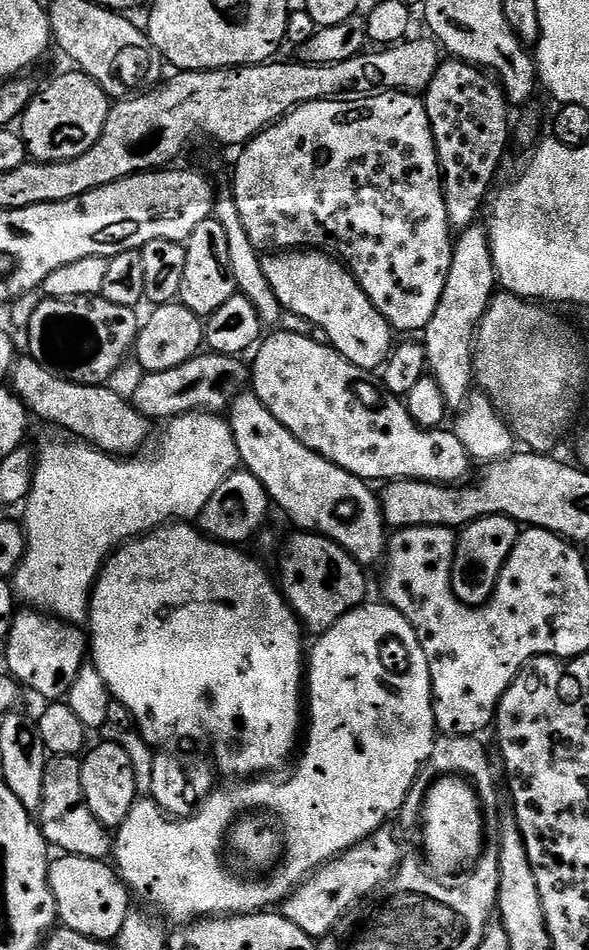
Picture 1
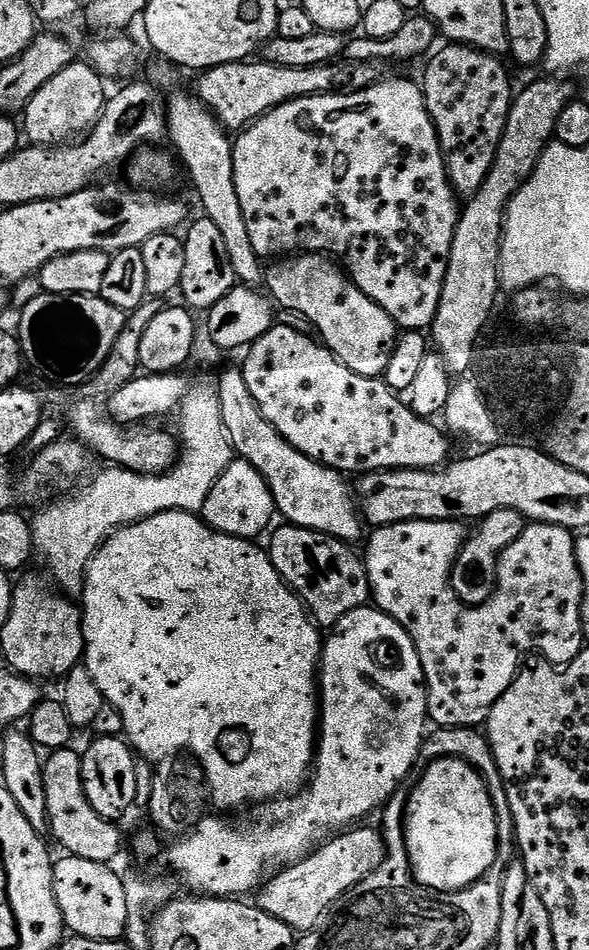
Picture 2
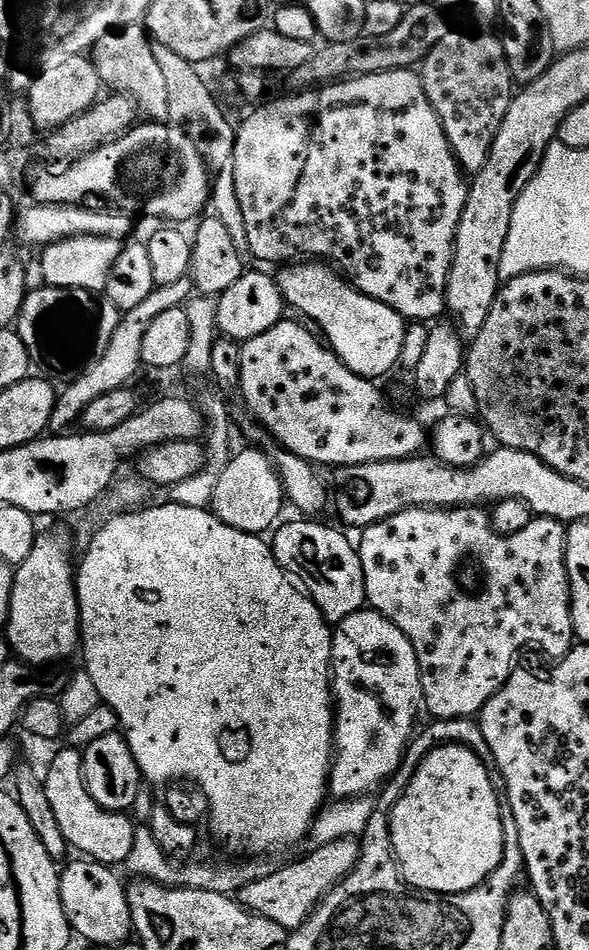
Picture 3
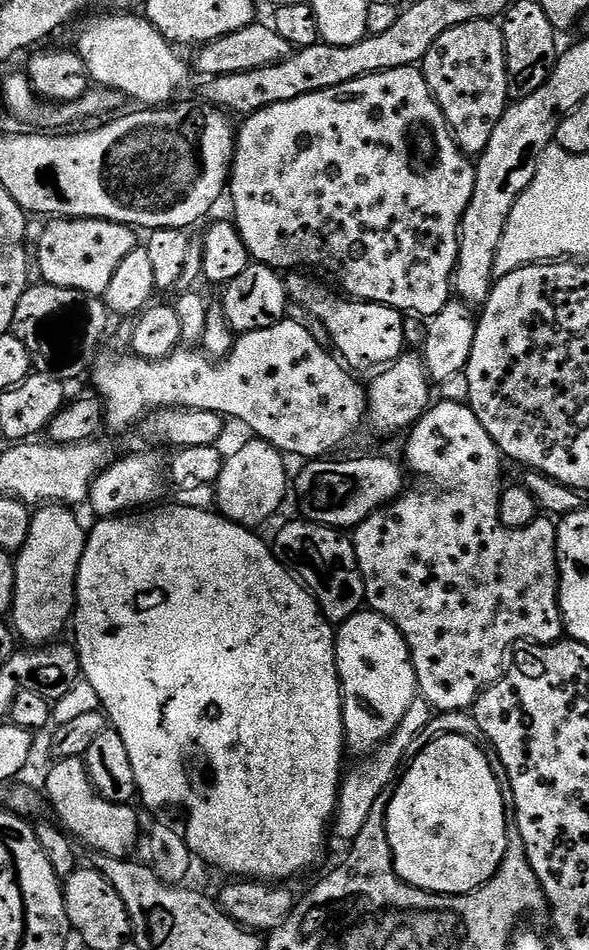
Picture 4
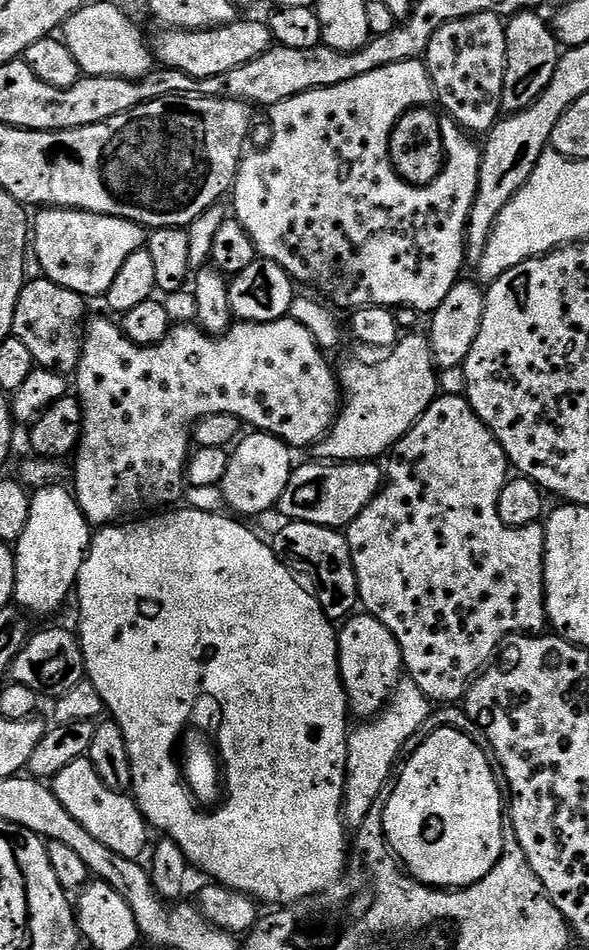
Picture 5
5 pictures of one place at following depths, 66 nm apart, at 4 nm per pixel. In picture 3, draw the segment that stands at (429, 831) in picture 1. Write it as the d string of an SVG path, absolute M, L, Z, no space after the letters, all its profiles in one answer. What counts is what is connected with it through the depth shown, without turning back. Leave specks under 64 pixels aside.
M446 744L435 748L430 754L424 756L423 762L417 767L413 776L405 788L402 796L400 795L393 801L391 814L389 816L389 832L391 834L391 844L393 855L395 856L401 877L407 887L415 891L434 892L440 895L456 895L458 893L469 892L484 883L488 876L494 872L501 864L502 854L505 852L505 838L502 834L502 822L500 812L500 796L496 790L493 777L487 770L487 763L480 759L476 752L471 751L464 745Z

